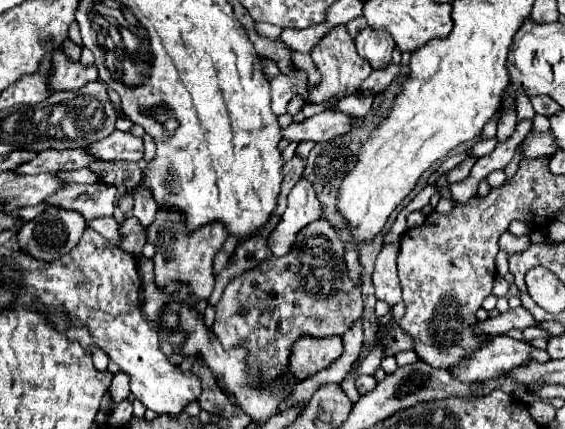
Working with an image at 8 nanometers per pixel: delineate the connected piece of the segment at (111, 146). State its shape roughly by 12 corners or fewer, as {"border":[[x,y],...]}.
{"border":[[115,130],[85,148],[95,160],[143,158],[143,140]]}

